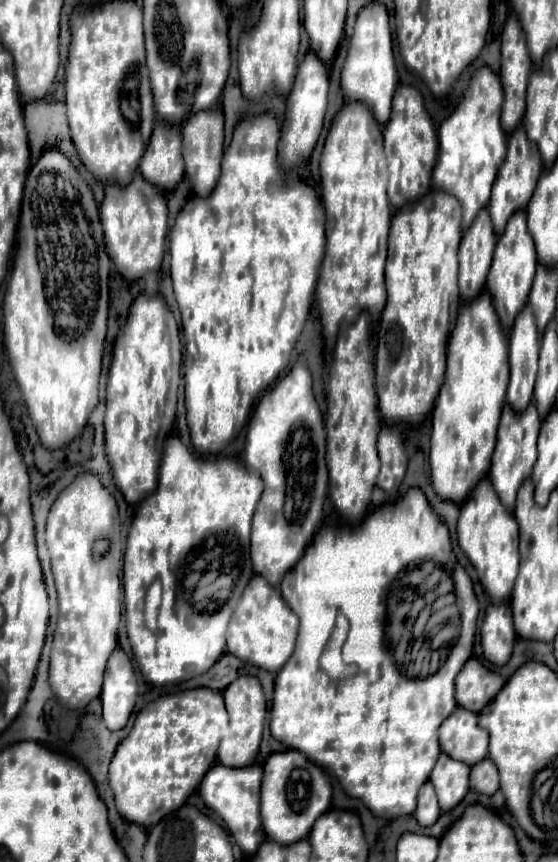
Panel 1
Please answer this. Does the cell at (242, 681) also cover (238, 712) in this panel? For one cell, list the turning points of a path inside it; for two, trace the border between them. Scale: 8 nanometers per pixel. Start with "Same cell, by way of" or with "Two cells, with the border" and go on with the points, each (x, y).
Same cell, by way of (235, 688)

